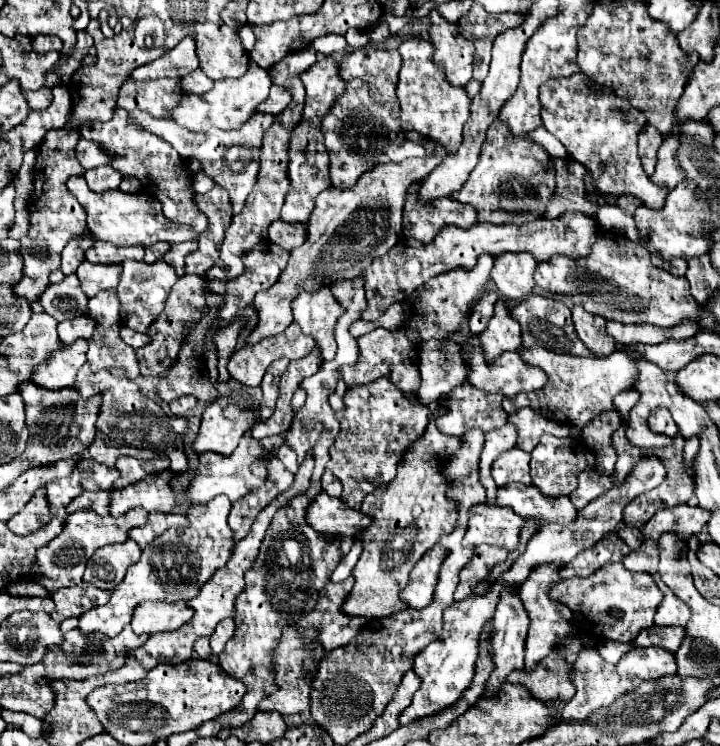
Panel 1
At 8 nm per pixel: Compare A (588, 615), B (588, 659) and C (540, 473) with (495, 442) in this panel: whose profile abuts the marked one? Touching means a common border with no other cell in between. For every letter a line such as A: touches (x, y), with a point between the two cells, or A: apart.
A: apart
B: apart
C: apart

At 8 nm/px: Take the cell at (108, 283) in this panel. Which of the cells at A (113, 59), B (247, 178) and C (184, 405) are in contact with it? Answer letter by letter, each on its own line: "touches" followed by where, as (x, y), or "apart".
A: apart
B: apart
C: apart

